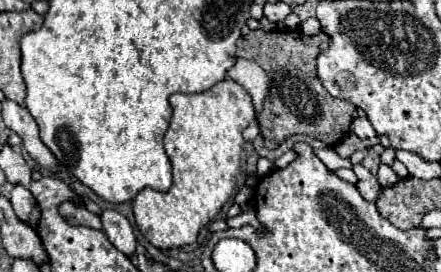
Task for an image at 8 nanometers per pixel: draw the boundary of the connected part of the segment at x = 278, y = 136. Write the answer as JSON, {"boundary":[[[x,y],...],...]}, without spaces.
{"boundary":[[[253,30],[237,42],[237,56],[255,60],[271,80],[263,110],[257,116],[267,148],[277,148],[293,134],[307,134],[319,138],[327,146],[335,146],[349,134],[355,106],[347,100],[333,98],[321,86],[315,72],[315,58],[321,52],[321,44],[329,44],[329,36],[325,32],[317,36],[303,36],[301,30]]]}

